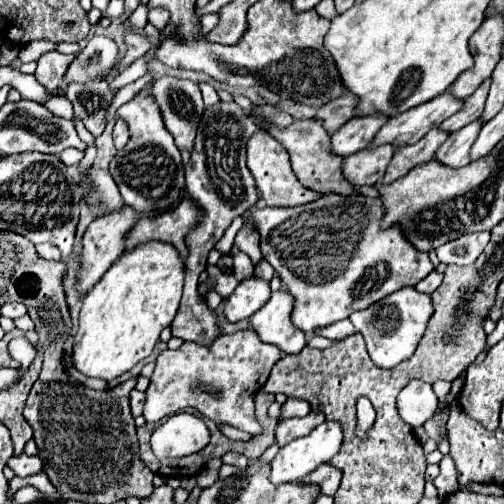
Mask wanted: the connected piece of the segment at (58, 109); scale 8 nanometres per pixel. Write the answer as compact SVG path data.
M65 95L54 97L42 104L56 116L63 117L68 120L72 120L74 117L72 103Z

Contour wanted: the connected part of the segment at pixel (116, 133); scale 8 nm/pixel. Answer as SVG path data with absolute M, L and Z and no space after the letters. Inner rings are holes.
M116 119L116 123L114 123L114 131L112 131L112 137L114 137L114 145L116 145L116 149L126 147L130 135L128 135L128 125L126 125L124 119Z

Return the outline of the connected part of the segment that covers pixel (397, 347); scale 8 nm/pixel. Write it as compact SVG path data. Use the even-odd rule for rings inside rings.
M404 287L396 293L380 299L378 303L372 303L370 307L366 307L362 311L354 311L348 319L364 335L372 361L378 367L392 369L398 363L412 357L414 349L418 347L418 343L424 335L426 321L430 319L430 315L432 315L430 295L418 293L414 287Z

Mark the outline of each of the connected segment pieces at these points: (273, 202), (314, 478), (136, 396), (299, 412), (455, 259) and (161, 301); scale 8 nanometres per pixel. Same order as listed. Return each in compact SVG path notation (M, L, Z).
M260 131L258 135L252 135L246 149L248 149L248 167L256 179L260 197L266 201L268 207L296 207L296 205L306 205L322 197L322 193L302 187L302 183L292 171L286 147L282 147L270 133Z
M330 463L318 467L316 471L312 471L312 475L306 475L306 479L302 479L304 483L318 483L320 485L320 493L324 495L334 495L340 487L340 479L342 479L342 471Z
M132 391L130 393L130 403L132 403L132 415L138 417L142 415L142 409L144 409L144 403L146 403L146 395L142 391Z
M288 397L286 403L284 403L282 409L280 409L280 417L278 417L278 421L290 419L290 417L304 417L304 415L308 415L308 411L310 411L310 403L308 403L308 401Z
M478 231L462 235L450 243L444 243L436 249L436 255L442 263L456 263L456 265L470 265L488 245L490 231Z
M148 241L148 243L136 245L128 253L122 253L112 263L112 267L102 275L102 279L84 297L78 333L74 337L74 351L72 351L74 367L88 377L100 377L100 379L110 381L126 373L128 369L132 369L132 365L136 365L140 359L148 357L156 341L160 339L162 329L166 329L172 323L178 311L184 273L186 273L184 259L172 243Z

